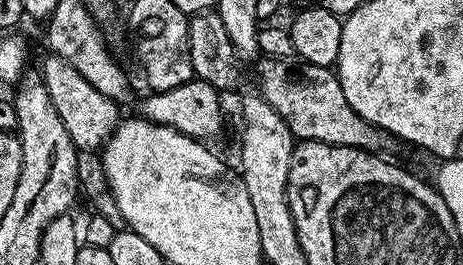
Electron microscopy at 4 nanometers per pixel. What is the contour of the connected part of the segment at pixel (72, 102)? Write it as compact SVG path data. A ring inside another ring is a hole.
M47 55L41 66L43 75L43 86L49 91L49 99L53 101L53 107L65 123L65 131L69 131L69 139L73 139L76 149L86 151L86 149L104 148L105 142L112 136L115 124L119 121L120 102L109 99L97 91L97 87L92 87L65 59L54 55ZM111 133L111 134L110 134Z

